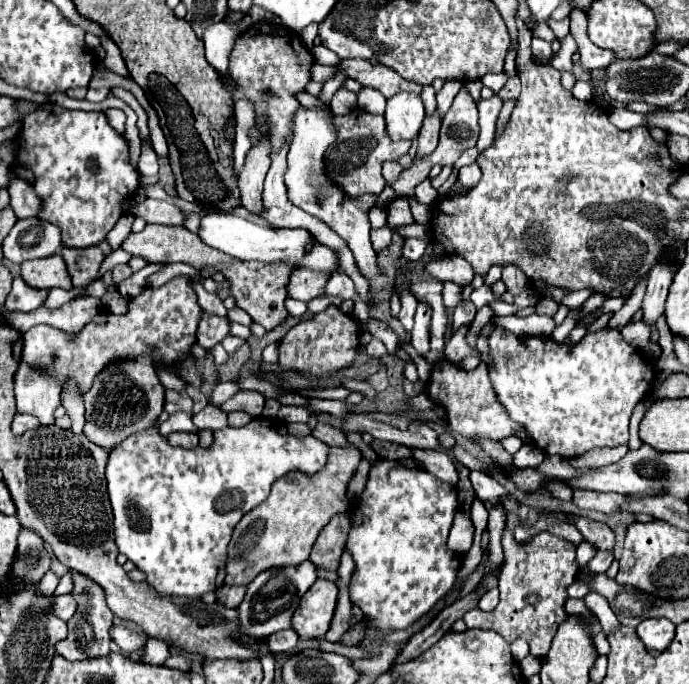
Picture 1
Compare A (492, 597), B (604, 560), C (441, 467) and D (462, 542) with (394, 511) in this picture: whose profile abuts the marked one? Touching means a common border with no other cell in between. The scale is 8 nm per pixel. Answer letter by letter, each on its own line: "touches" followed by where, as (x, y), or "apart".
A: apart
B: apart
C: touches (437, 477)
D: touches (448, 536)

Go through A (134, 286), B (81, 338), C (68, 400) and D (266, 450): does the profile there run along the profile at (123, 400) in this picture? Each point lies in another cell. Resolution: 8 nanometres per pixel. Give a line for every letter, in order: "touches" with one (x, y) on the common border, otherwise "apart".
A: apart
B: touches (122, 360)
C: touches (84, 414)
D: touches (132, 434)

